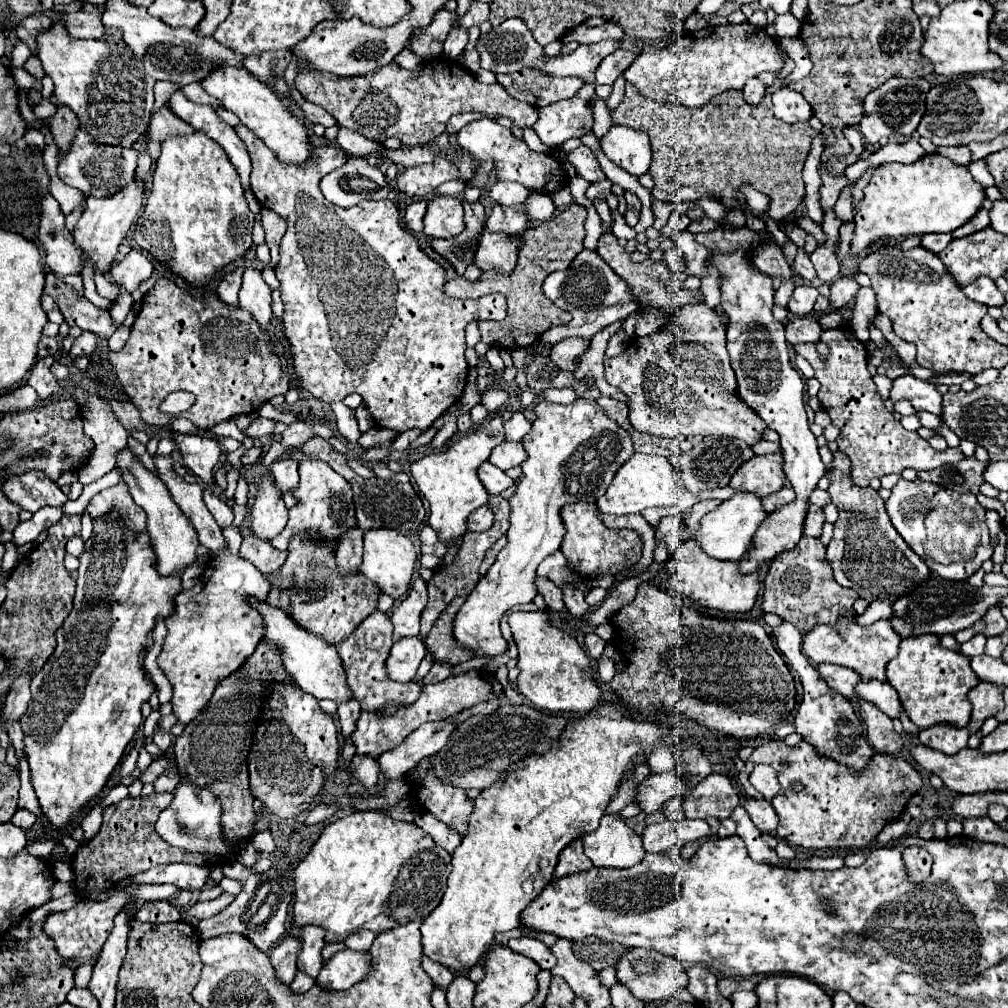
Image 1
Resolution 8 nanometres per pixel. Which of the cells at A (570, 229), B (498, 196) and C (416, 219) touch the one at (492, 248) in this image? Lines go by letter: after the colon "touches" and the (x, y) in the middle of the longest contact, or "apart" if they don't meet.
A: touches (513, 266)
B: apart
C: apart

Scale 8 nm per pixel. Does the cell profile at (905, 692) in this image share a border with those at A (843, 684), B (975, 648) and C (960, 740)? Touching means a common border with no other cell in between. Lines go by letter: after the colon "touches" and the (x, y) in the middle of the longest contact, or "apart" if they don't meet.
A: apart
B: touches (964, 654)
C: touches (943, 722)

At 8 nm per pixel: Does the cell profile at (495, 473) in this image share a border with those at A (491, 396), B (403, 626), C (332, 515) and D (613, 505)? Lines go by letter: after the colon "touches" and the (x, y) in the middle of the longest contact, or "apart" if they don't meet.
A: apart
B: apart
C: apart
D: apart

